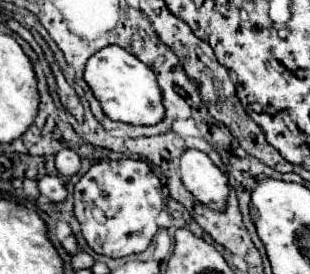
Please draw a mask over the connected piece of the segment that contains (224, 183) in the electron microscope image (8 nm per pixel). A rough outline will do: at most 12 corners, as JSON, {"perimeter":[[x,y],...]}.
{"perimeter":[[199,150],[181,156],[185,188],[207,208],[223,212],[229,178]]}

